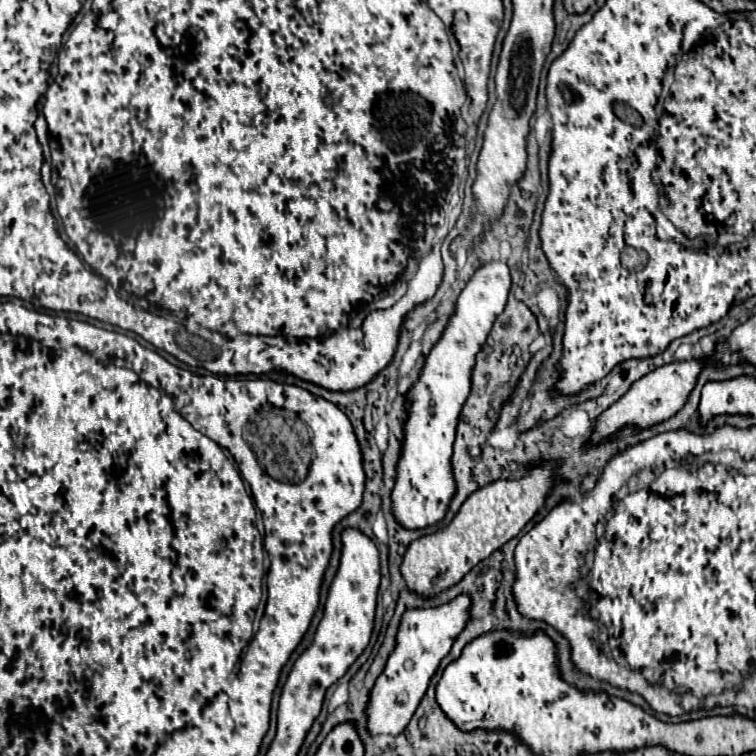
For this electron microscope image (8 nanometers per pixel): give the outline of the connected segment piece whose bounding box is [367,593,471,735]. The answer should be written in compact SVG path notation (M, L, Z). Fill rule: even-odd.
M461 593L455 599L431 607L431 609L407 609L401 617L397 643L391 651L383 673L377 677L371 691L371 701L367 707L369 723L367 729L371 735L399 735L409 719L413 717L421 697L425 695L431 677L435 675L441 659L451 651L451 645L459 633L467 627L471 617L471 595Z

